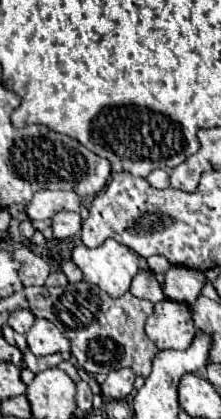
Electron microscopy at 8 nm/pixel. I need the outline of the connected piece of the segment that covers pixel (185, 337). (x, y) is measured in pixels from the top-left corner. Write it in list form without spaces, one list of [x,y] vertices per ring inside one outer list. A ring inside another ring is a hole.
[[[162,300],[154,306],[154,314],[146,320],[146,334],[160,350],[186,350],[196,334],[190,308],[180,302]]]

